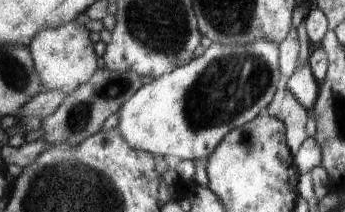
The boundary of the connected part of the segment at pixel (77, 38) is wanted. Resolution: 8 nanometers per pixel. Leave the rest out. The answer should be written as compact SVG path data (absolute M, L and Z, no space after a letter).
M66 23L65 26L44 29L34 43L30 43L29 51L34 63L34 71L46 85L48 91L72 93L77 87L86 83L96 73L98 57L94 51L96 41L90 41L88 31L78 23Z

